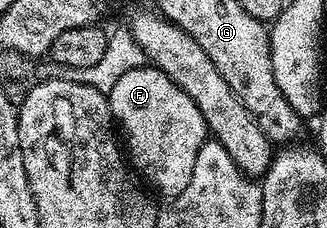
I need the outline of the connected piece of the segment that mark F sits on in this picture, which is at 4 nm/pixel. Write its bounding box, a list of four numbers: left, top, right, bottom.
[109,65,209,197]

